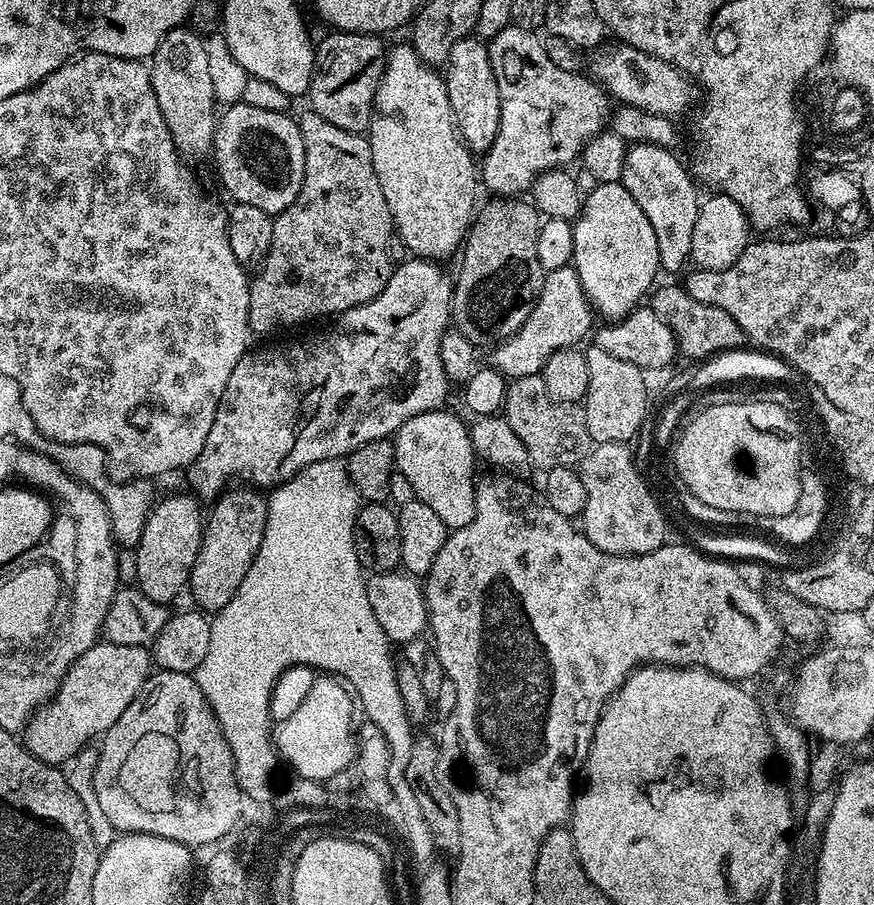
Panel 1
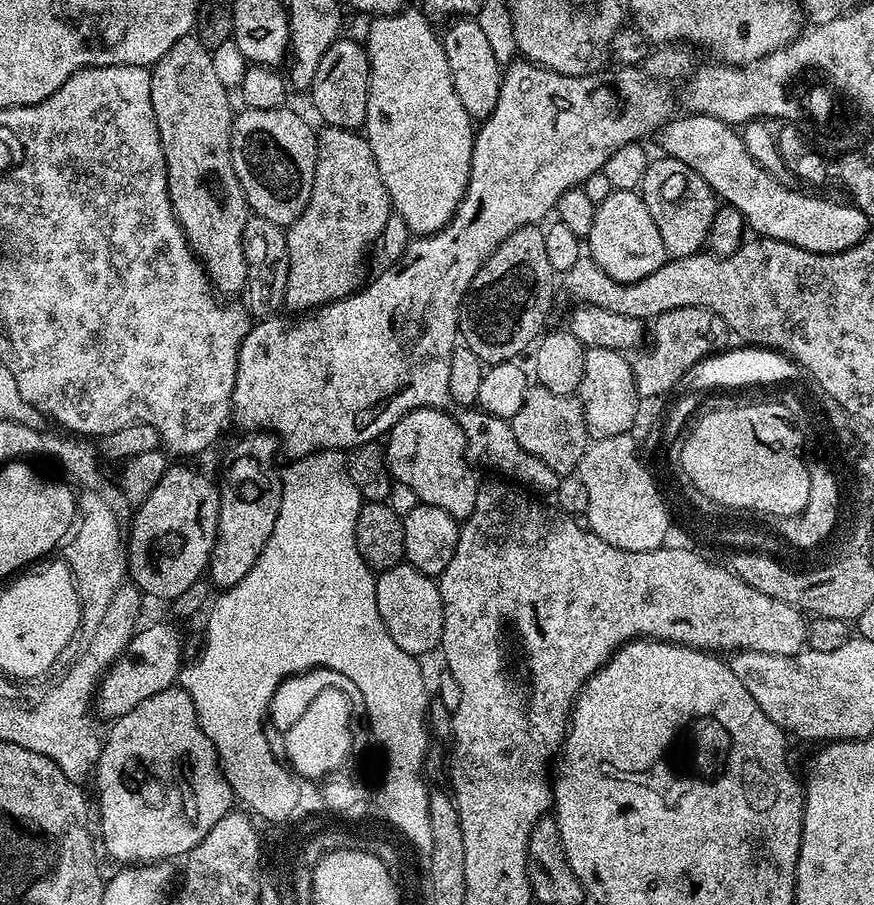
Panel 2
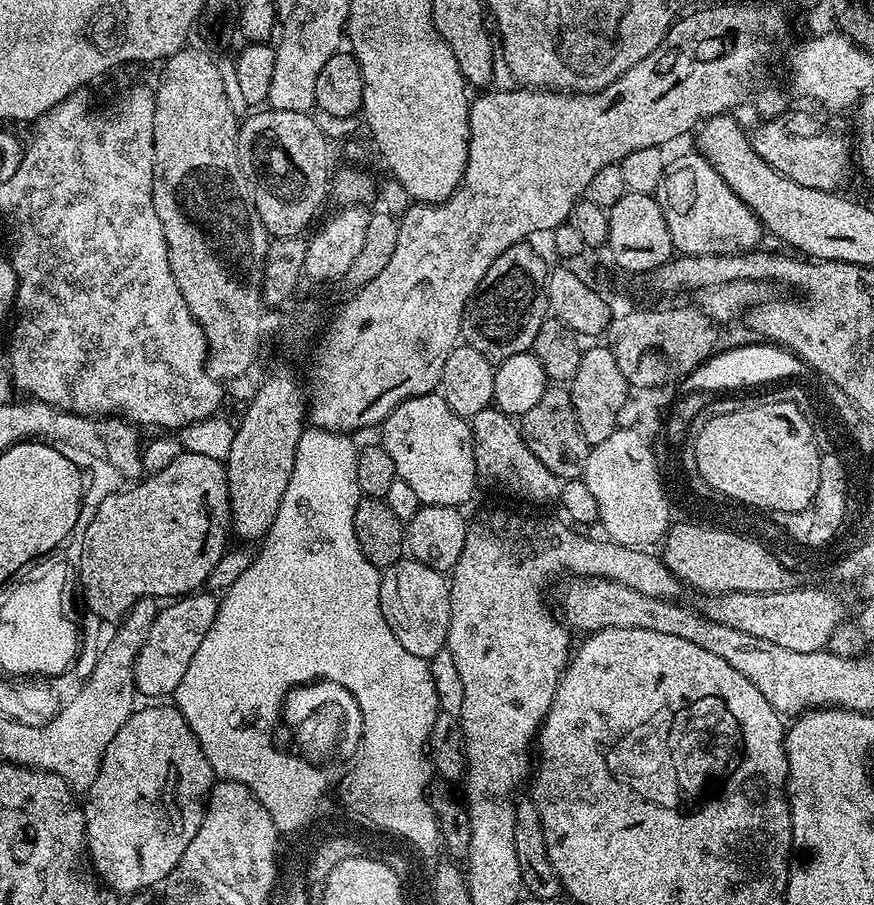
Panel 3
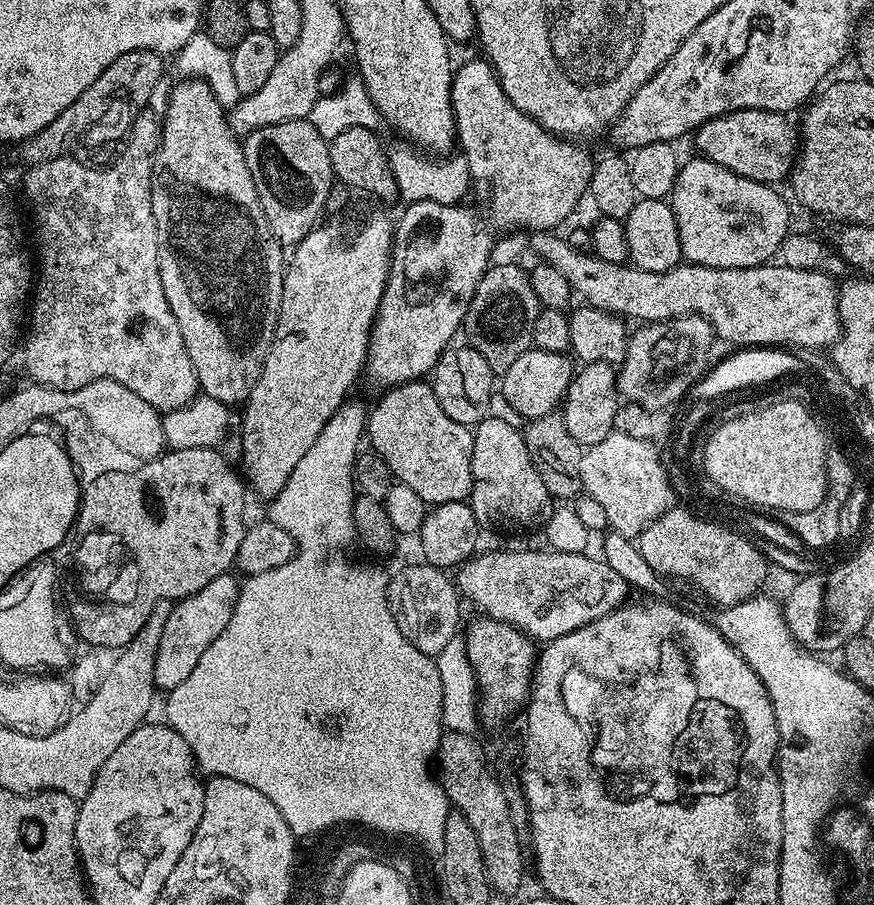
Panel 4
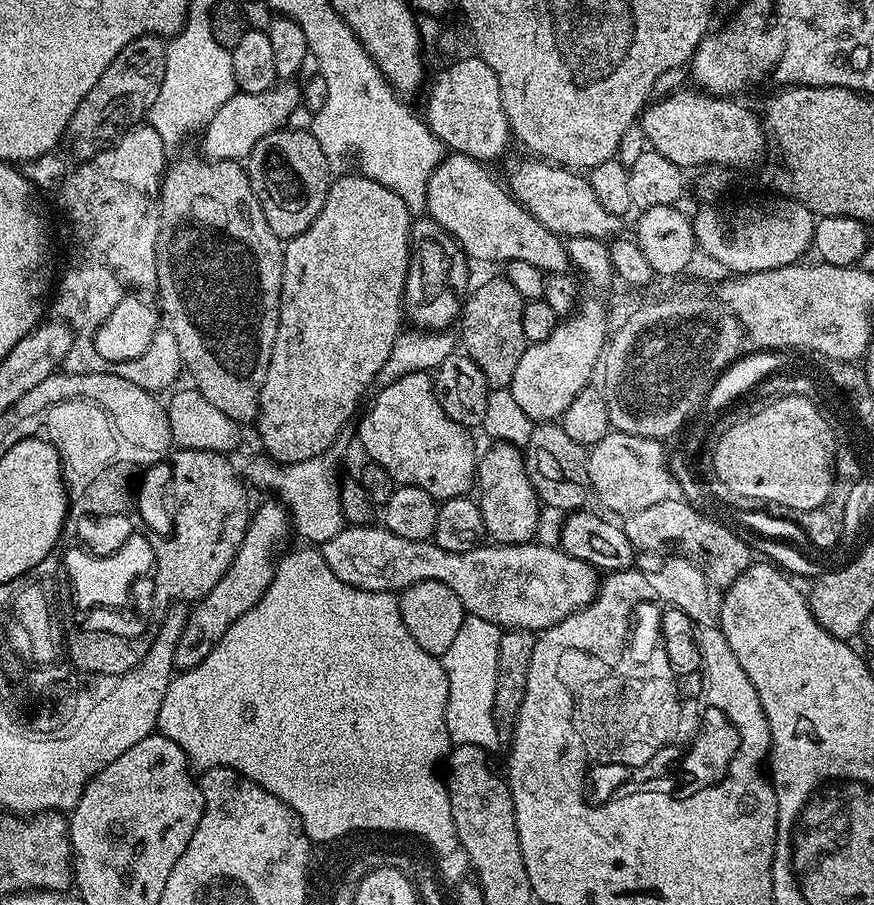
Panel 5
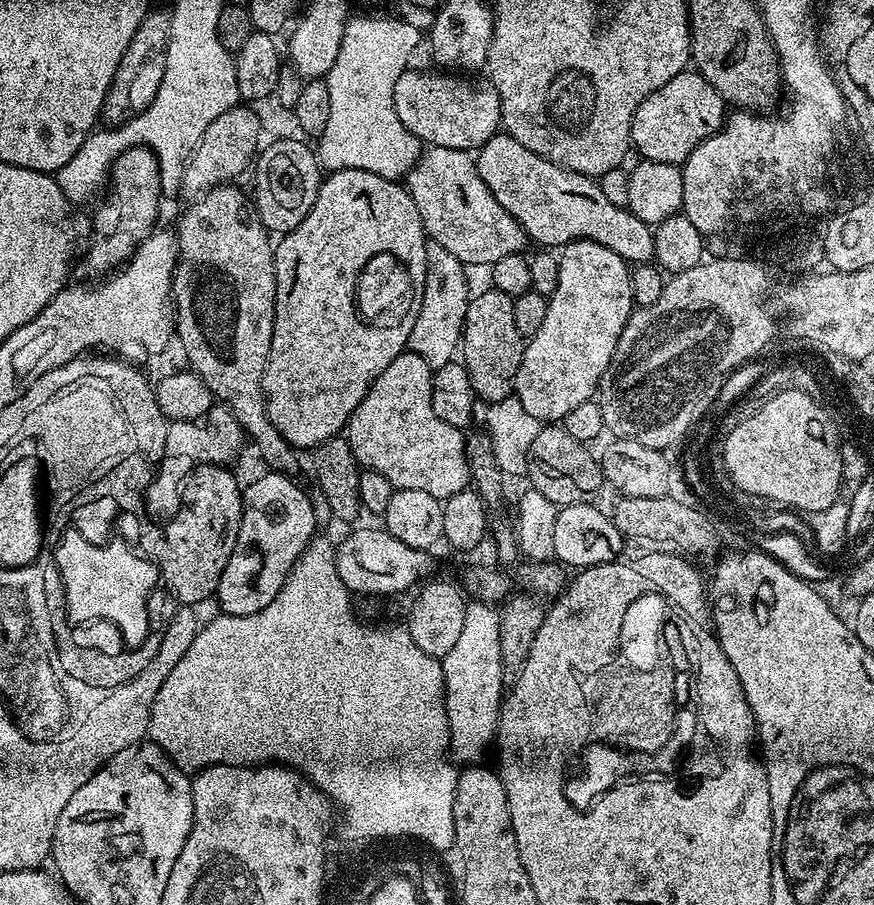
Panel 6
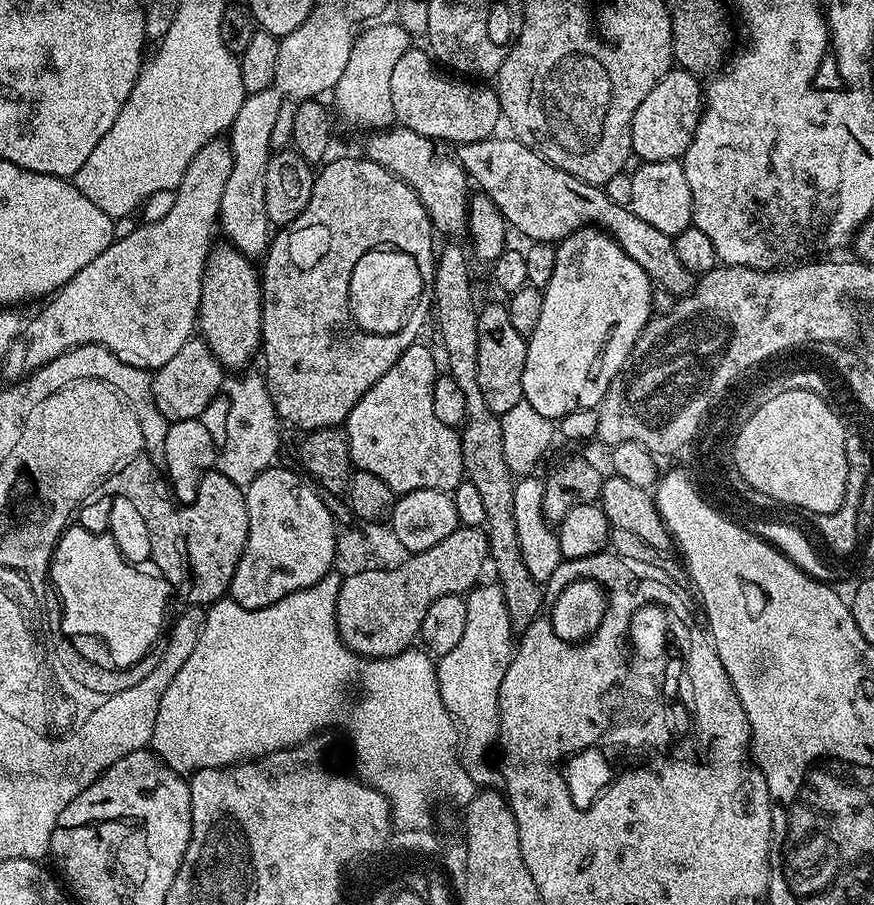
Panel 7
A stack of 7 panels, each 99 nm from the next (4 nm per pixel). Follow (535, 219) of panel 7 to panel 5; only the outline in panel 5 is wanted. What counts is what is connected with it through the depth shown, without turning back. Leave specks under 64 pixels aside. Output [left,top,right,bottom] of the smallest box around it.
[506,158,621,240]

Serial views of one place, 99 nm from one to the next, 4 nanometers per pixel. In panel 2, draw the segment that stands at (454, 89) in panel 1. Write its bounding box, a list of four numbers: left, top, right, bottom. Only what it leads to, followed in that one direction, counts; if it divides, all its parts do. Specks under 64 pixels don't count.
[442,18,502,122]

